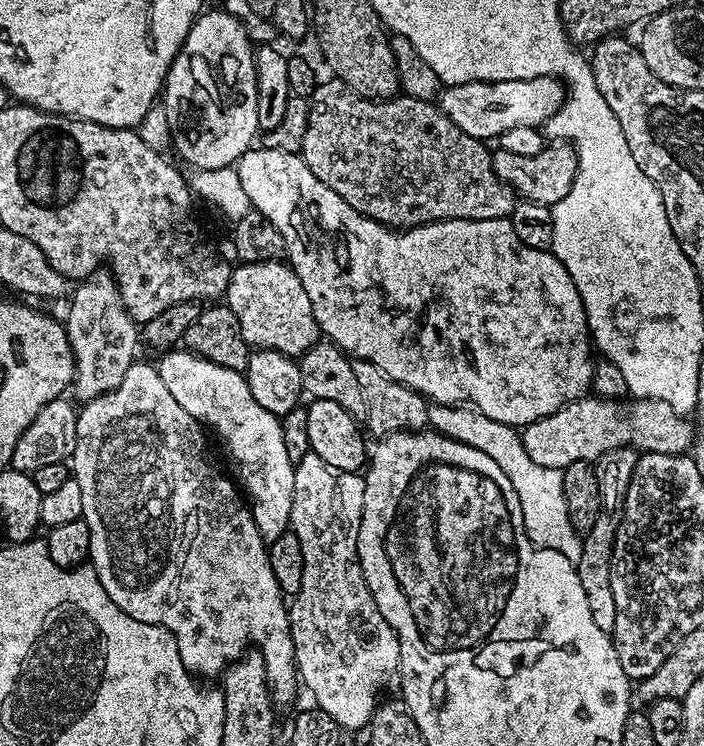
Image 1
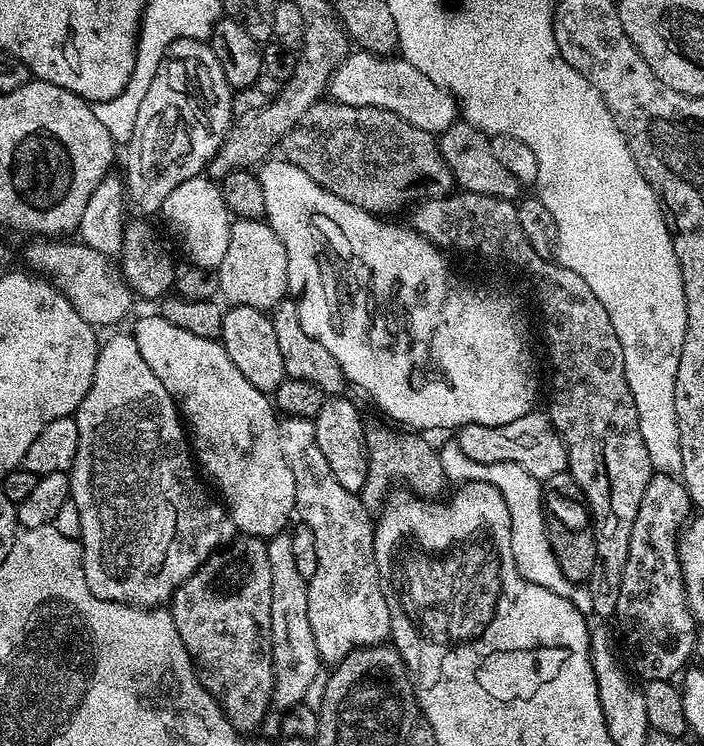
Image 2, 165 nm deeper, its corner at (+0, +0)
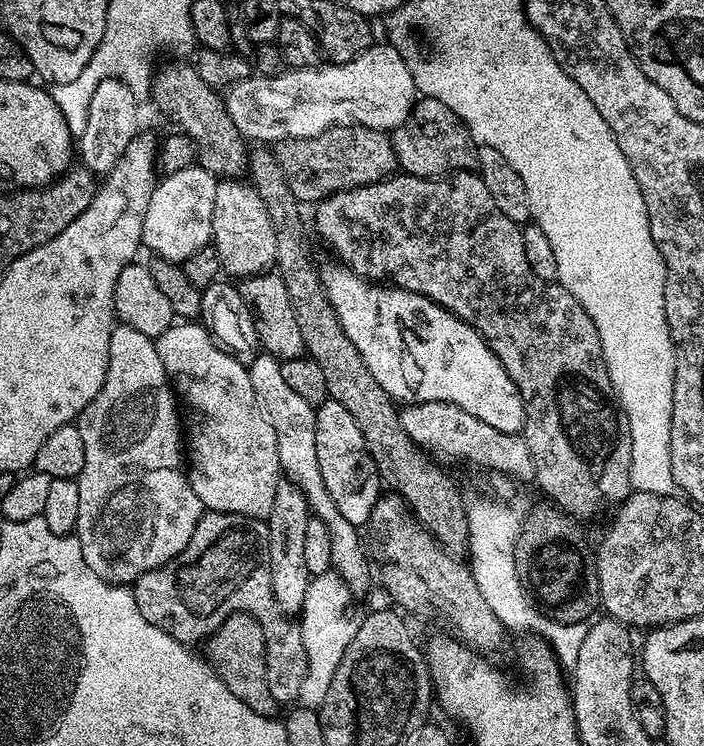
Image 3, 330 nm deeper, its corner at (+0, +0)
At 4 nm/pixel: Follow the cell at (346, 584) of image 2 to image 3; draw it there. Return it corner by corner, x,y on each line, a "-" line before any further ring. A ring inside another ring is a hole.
257,354
247,365
250,386
254,386
254,398
262,410
262,414
274,426
274,438
278,442
278,458
283,475
302,490
308,503
309,513
315,519
326,522
326,530
330,530
332,539
332,566
349,586
364,584
368,580
368,560
364,557
364,548
360,545
357,525
346,522
334,506
334,498
330,498
330,490
326,490
326,482
322,482
322,470
318,470
318,450
314,446
314,430
316,429
316,408
304,401
290,387
284,375
280,361
274,356

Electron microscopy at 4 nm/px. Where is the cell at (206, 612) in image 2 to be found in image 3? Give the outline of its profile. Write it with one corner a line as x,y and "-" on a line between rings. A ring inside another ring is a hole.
205,511
198,526
194,526
194,534
190,534
190,542
186,547
170,562
139,576
131,589
142,618
185,646
196,646
199,640
200,643
207,641
230,614
249,612
254,606
258,608
258,614
264,614
264,606
268,606
269,590
270,596
274,596
270,586
270,538
267,523
253,516

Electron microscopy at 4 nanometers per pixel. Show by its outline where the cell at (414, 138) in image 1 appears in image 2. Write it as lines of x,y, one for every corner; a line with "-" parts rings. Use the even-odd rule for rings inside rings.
321,98
317,100
314,106
310,106
310,110
306,110
306,114
302,114
300,121
288,131
282,145
282,152
288,161
294,166
298,166
298,170
306,170
306,174
310,174
310,178
314,178
314,182
318,182
318,186
330,190
330,194
338,194
338,198
373,214
388,214
384,212
396,212
399,208
404,207
407,209
409,206
419,204
421,200
436,200
440,196
449,195
454,188
452,171
450,166
446,166
446,162
442,158
437,137
426,130
418,130
418,126
410,126
410,122
398,118
398,114
390,114
390,110
382,110
381,108
346,106
331,98

